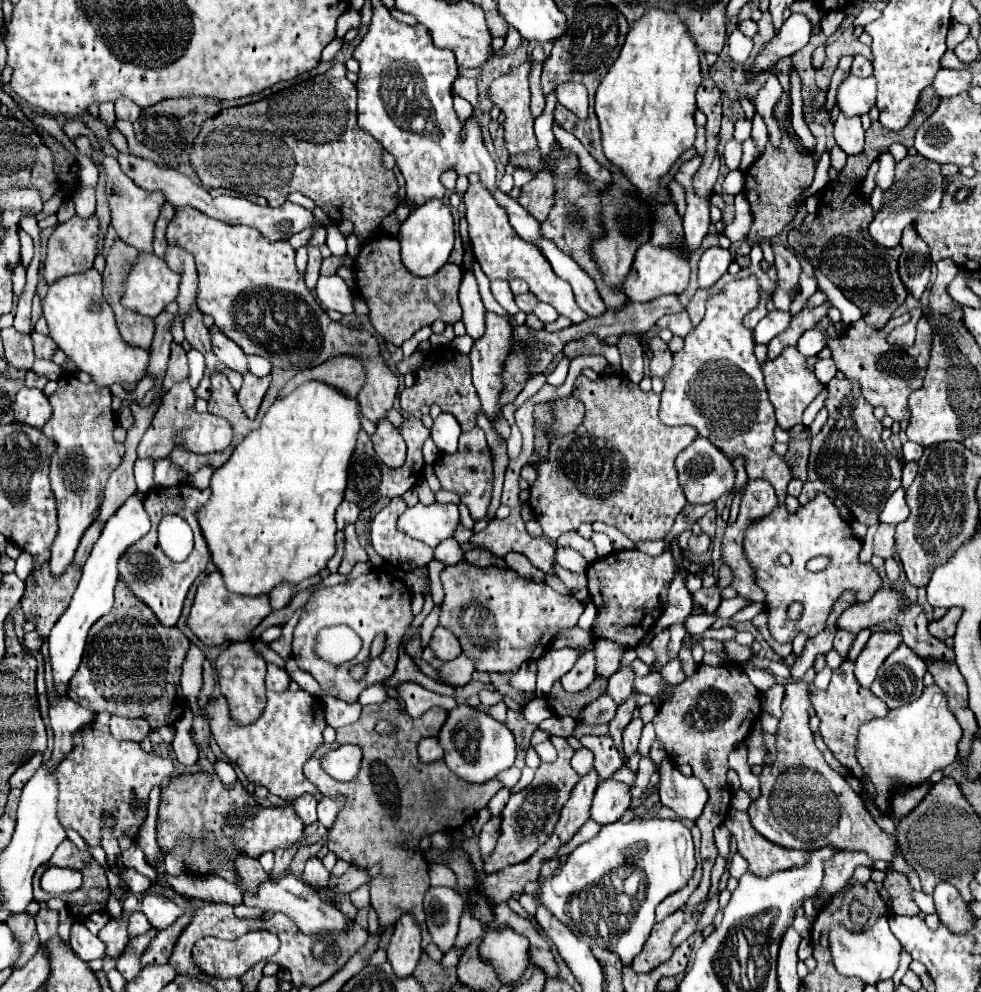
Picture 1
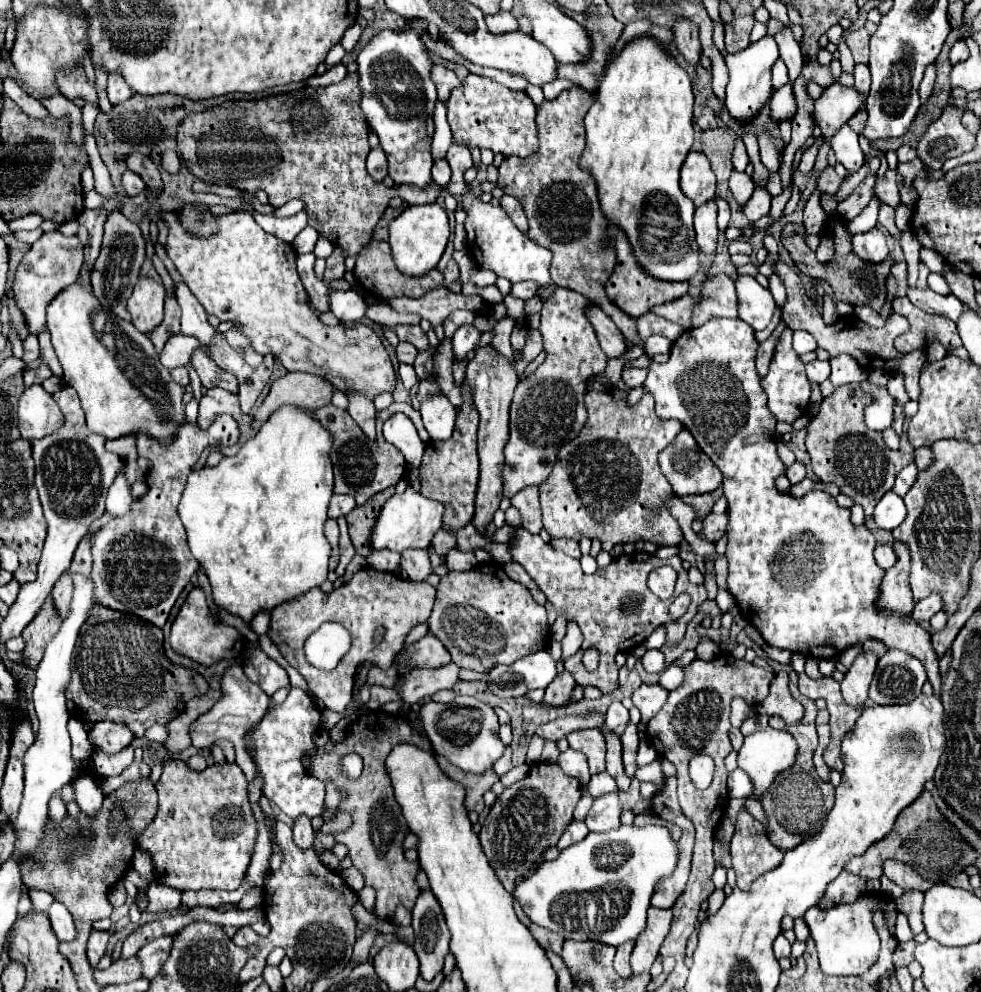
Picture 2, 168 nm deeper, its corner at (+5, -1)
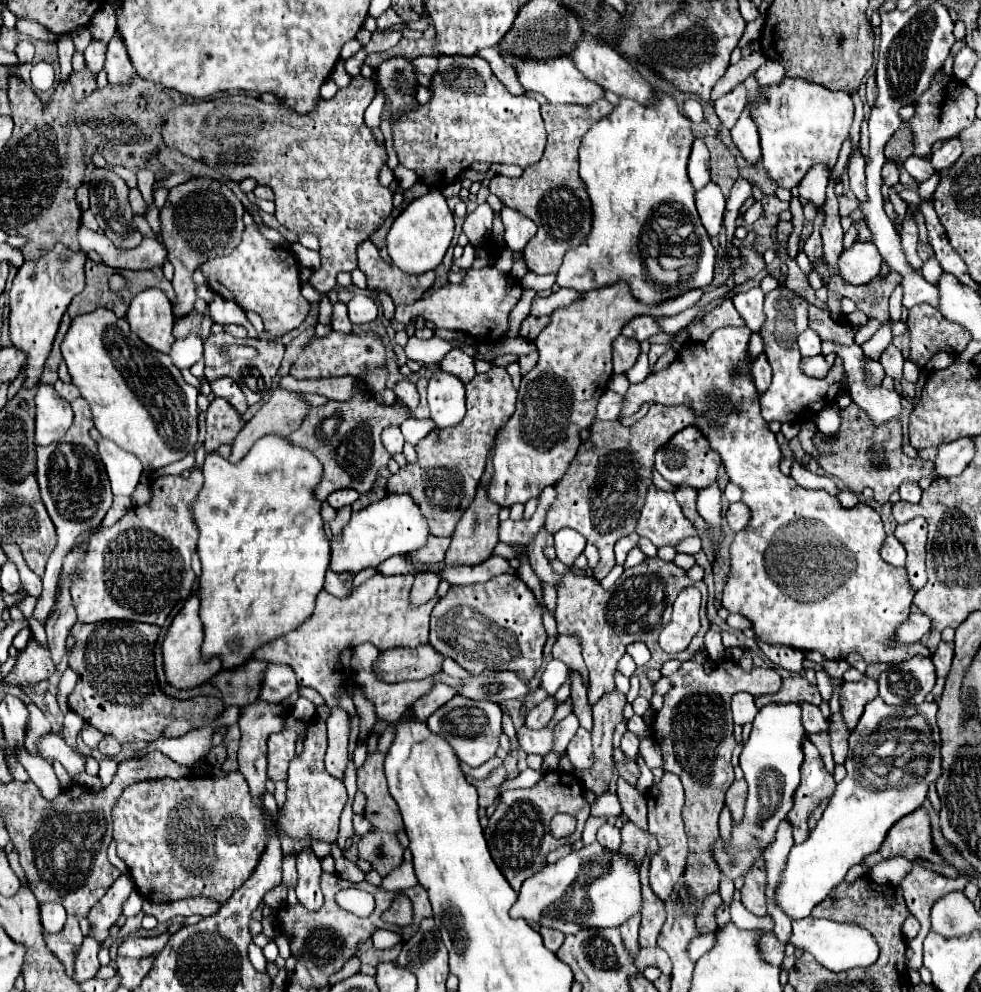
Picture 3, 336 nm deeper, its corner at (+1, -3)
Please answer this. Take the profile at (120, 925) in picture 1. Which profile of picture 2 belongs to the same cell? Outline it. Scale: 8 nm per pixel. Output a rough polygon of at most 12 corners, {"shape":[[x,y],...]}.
{"shape":[[92,931],[86,955],[96,967],[110,939],[108,931]]}

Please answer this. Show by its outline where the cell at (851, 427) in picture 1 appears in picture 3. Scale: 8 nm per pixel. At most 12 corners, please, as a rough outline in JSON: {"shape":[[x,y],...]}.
{"shape":[[858,407],[812,437],[820,467],[886,503],[932,461],[902,451],[900,421],[874,427]]}

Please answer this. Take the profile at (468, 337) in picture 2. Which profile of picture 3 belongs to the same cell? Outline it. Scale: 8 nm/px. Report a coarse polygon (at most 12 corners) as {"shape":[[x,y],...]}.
{"shape":[[452,349],[440,369],[468,383],[474,359],[464,349]]}

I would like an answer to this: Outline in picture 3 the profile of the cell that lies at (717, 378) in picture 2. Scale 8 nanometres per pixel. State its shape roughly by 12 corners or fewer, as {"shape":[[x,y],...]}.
{"shape":[[752,331],[630,385],[690,407],[742,489],[722,605],[770,645],[900,663],[904,567],[864,503],[782,475]]}

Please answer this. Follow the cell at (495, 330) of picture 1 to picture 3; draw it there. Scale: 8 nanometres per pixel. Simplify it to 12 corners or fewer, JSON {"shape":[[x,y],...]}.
{"shape":[[492,455],[474,503],[458,521],[446,565],[476,565],[498,543],[500,507],[486,491]]}

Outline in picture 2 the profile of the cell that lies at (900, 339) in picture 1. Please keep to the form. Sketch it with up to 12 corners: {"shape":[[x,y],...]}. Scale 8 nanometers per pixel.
{"shape":[[906,297],[892,301],[910,329],[894,341],[900,353],[940,341],[946,349],[962,345],[956,323],[928,315]]}

